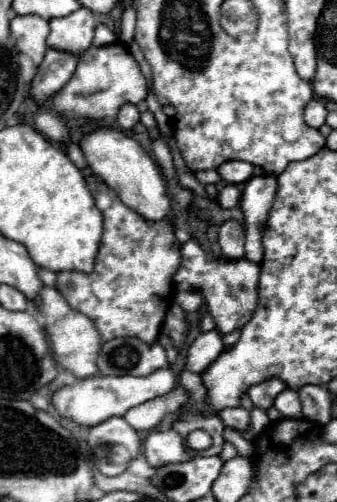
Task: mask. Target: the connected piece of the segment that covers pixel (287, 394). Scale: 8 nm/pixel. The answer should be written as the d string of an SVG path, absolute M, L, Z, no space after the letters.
M286 388L276 396L274 408L282 412L284 418L292 418L292 420L300 420L302 418L302 404L298 398L298 392Z

